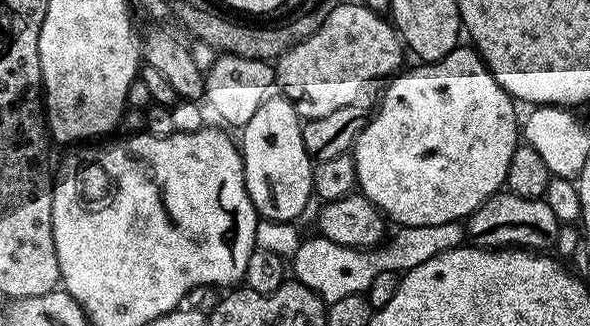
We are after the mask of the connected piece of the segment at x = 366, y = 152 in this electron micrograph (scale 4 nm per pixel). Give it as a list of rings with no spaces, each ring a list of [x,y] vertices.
[[[460,45],[455,47],[453,53],[449,53],[441,61],[415,66],[419,67],[413,68],[412,71],[404,70],[388,82],[392,83],[388,85],[387,92],[383,95],[383,104],[380,105],[379,112],[376,115],[374,112],[368,118],[367,127],[355,138],[353,154],[355,172],[357,173],[357,187],[372,205],[379,208],[392,224],[395,222],[395,225],[399,227],[458,223],[472,215],[489,197],[498,195],[504,190],[509,173],[509,161],[513,161],[513,153],[521,146],[521,119],[520,116],[515,116],[517,103],[509,93],[505,93],[505,89],[501,89],[501,85],[497,85],[497,81],[491,76],[487,66],[483,64],[483,59],[474,46]]]

